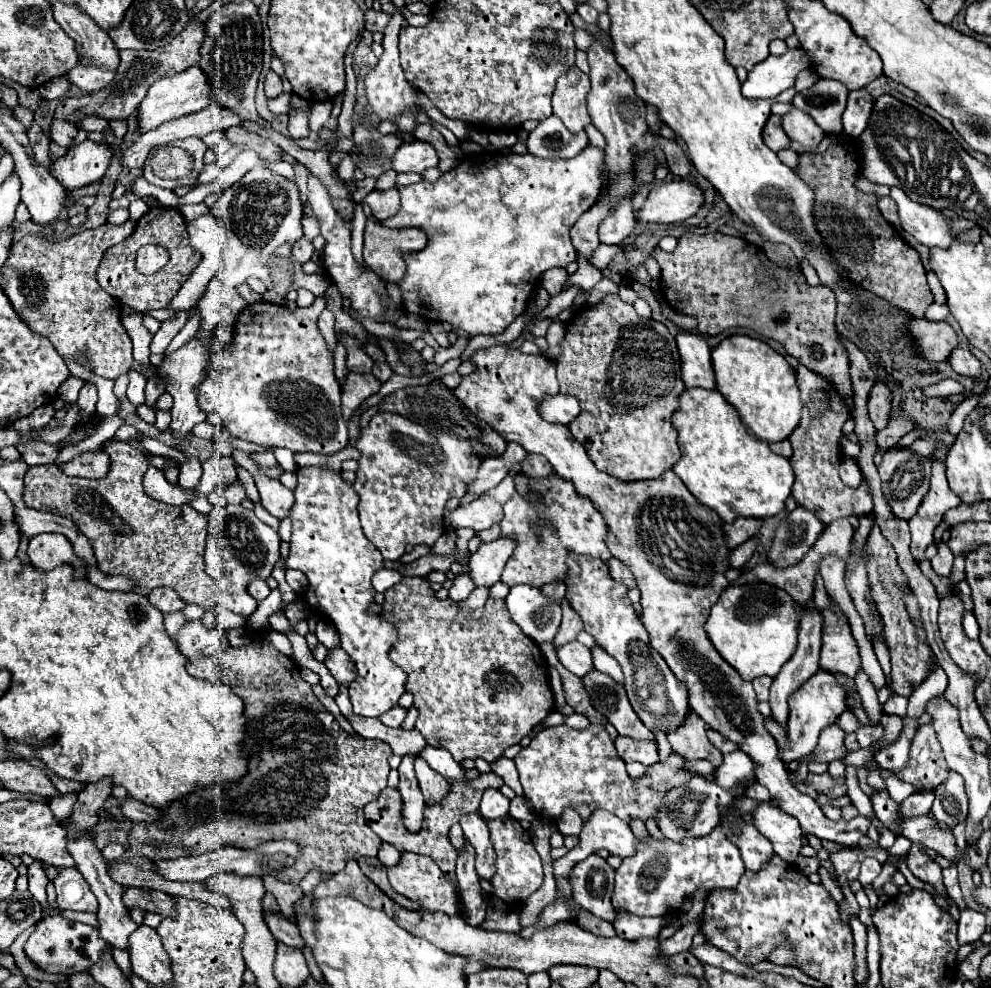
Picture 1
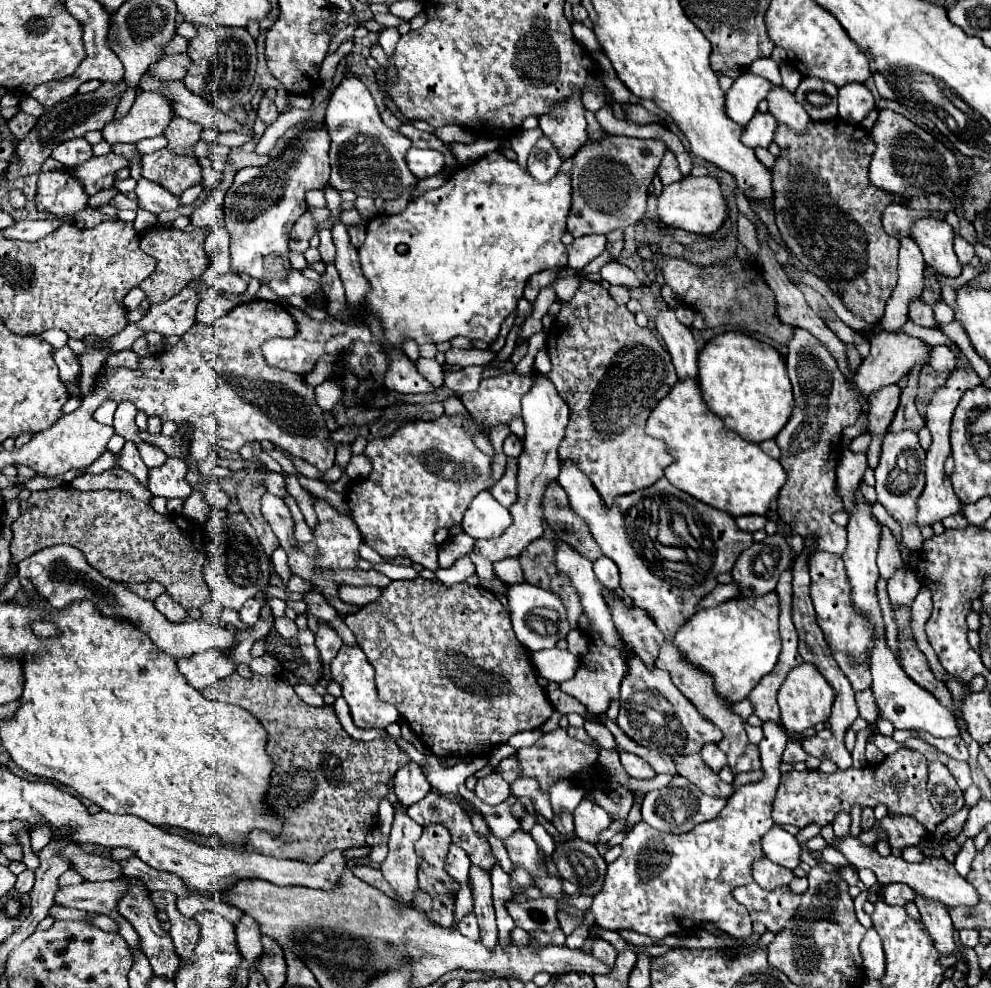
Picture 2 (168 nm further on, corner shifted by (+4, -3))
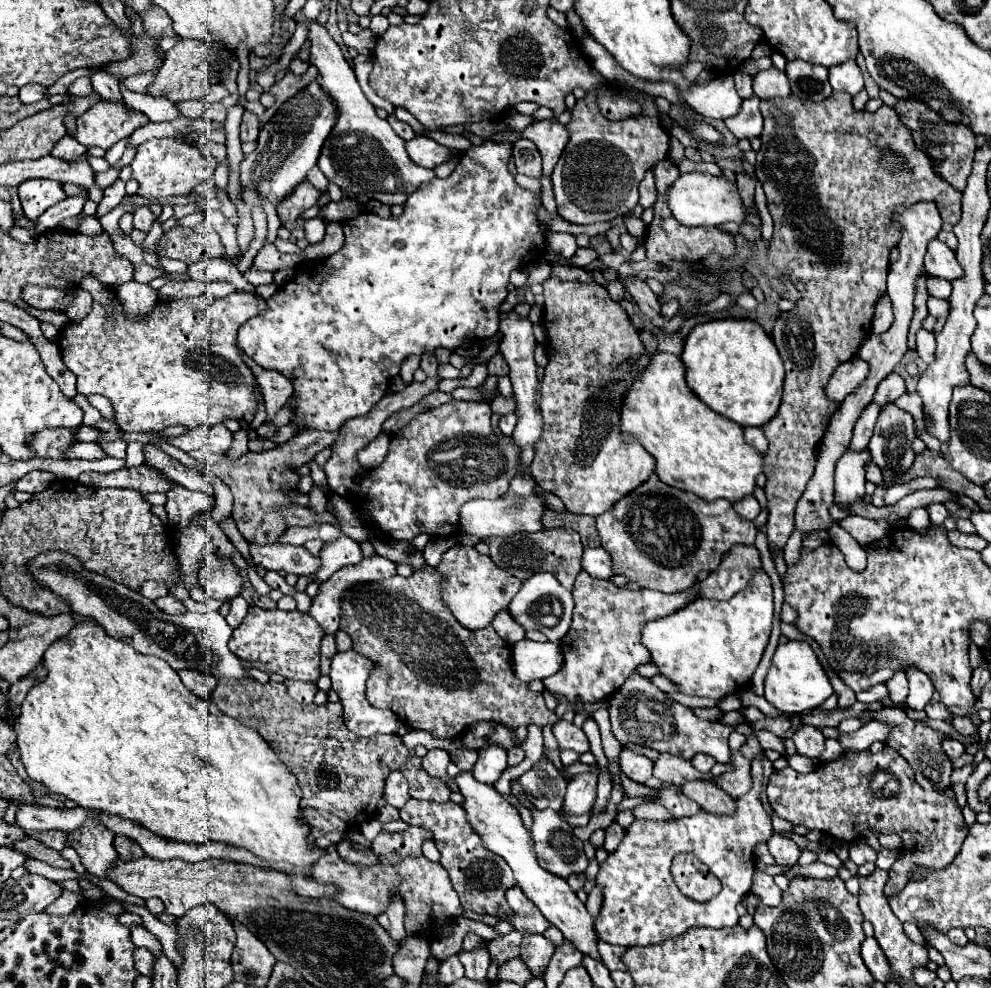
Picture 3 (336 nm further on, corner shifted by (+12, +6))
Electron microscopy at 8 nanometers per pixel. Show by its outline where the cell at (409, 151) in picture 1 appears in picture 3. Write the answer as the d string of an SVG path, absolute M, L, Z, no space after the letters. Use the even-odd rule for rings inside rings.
M415 136L413 140L407 142L407 154L409 158L423 166L423 168L435 168L437 164L443 164L443 162L449 162L449 160L459 160L463 152L459 150L451 150L451 148L445 148L441 146L439 142L431 140L431 138L425 138L425 136Z

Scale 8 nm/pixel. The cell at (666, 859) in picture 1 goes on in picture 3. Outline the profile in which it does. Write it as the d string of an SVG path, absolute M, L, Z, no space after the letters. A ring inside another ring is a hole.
M753 760L751 776L753 788L735 802L737 814L733 816L717 816L701 810L697 816L673 822L635 820L625 830L623 842L597 874L597 884L603 890L603 906L595 918L599 940L621 946L649 946L679 936L695 926L725 928L739 922L735 906L751 888L755 870L753 848L759 842L767 842L773 834L771 818L759 800L763 790L761 760ZM681 852L693 852L699 856L719 882L723 882L723 890L713 900L697 904L677 890L669 866L673 856Z

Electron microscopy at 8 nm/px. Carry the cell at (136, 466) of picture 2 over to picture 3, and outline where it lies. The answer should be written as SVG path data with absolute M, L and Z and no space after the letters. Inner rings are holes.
M75 442L65 452L66 459L101 460L105 458L105 452L99 448L97 442Z

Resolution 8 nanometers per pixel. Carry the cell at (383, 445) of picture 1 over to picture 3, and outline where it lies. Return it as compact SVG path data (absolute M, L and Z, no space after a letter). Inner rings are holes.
M451 400L415 416L403 432L391 438L383 464L361 480L361 510L373 524L395 540L413 540L417 534L449 537L459 528L459 508L473 498L497 500L513 478L517 444L511 436L495 434L487 402Z

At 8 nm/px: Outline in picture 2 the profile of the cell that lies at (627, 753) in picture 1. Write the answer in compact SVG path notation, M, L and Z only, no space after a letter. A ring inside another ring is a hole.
M621 751L621 765L625 767L625 771L635 777L635 779L651 779L655 777L651 765L643 759L643 757L637 757L633 753L627 753L627 751Z

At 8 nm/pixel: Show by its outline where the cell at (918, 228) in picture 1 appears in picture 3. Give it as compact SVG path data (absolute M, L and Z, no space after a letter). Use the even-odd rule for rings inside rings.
M933 240L925 254L925 270L931 276L945 278L945 280L957 280L961 278L961 266L955 258L955 252L947 248L943 242Z

